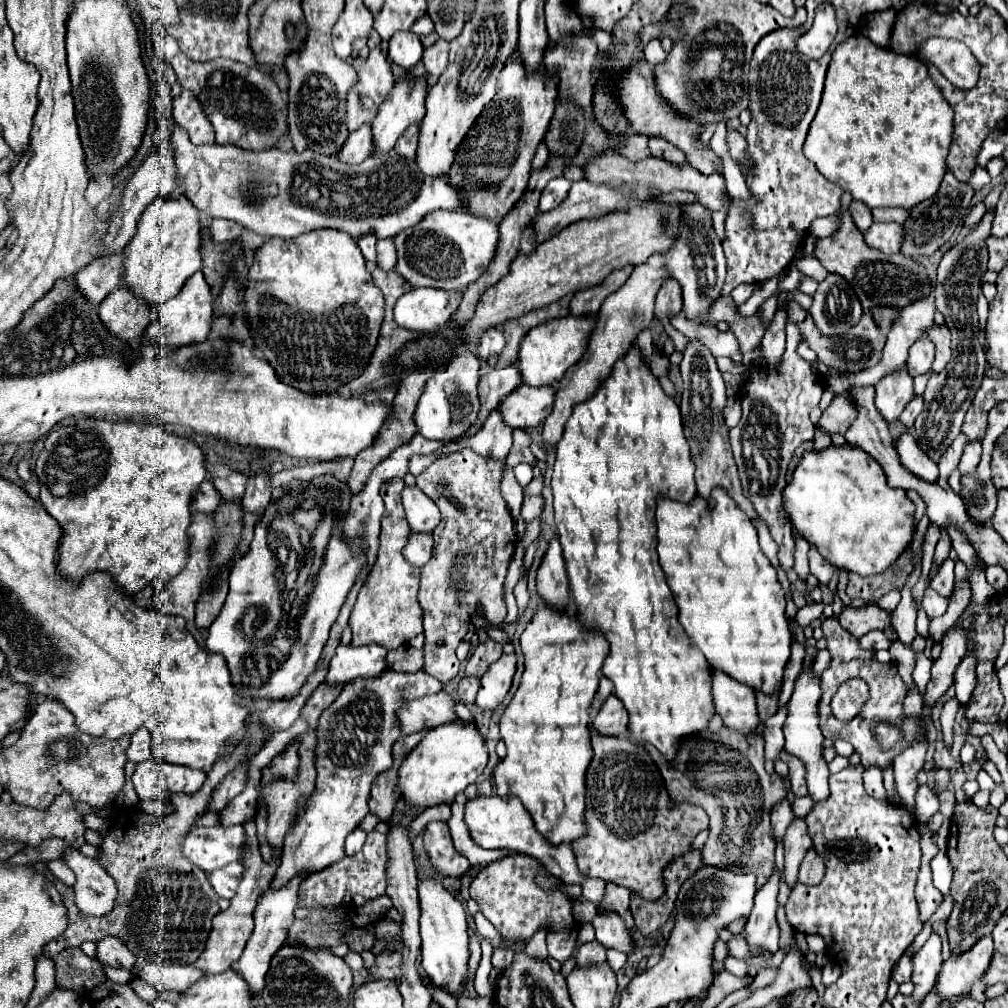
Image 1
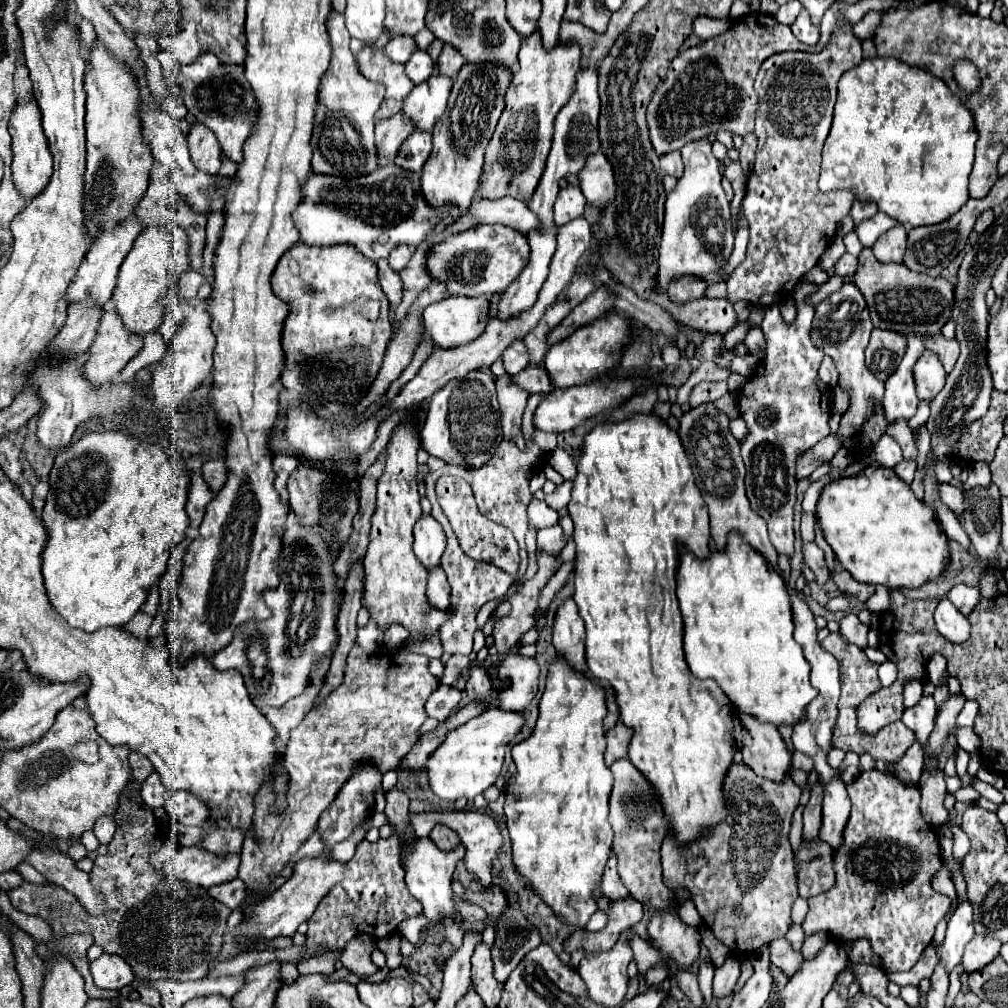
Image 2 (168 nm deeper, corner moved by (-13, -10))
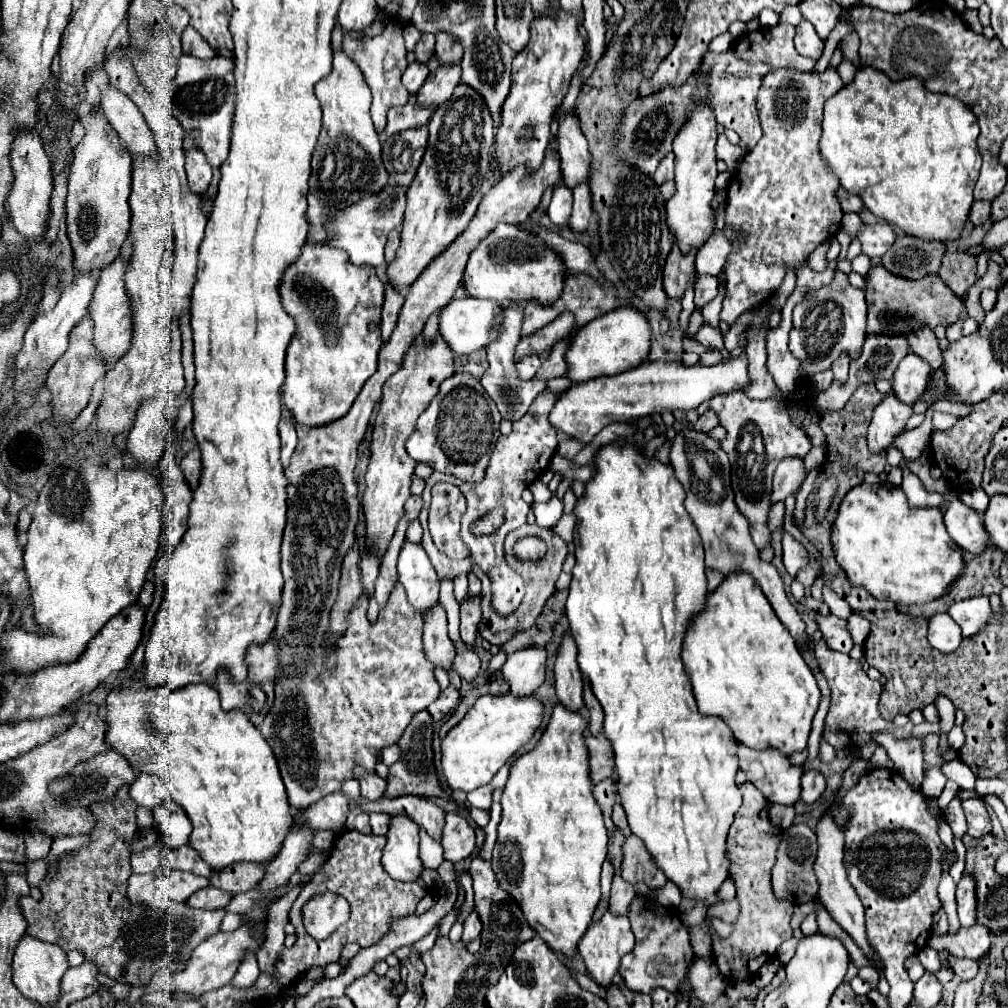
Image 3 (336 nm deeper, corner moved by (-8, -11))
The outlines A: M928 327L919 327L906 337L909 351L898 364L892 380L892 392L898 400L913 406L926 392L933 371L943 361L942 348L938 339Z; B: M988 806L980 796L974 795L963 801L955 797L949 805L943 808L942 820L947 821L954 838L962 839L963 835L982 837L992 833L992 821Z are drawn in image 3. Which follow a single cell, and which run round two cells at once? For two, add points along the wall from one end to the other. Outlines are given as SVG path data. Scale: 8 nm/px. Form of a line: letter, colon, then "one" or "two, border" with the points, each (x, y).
A: two, border (910, 353), (914, 353), (921, 358), (932, 371)
B: two, border (962, 801), (961, 807), (966, 823), (966, 832)

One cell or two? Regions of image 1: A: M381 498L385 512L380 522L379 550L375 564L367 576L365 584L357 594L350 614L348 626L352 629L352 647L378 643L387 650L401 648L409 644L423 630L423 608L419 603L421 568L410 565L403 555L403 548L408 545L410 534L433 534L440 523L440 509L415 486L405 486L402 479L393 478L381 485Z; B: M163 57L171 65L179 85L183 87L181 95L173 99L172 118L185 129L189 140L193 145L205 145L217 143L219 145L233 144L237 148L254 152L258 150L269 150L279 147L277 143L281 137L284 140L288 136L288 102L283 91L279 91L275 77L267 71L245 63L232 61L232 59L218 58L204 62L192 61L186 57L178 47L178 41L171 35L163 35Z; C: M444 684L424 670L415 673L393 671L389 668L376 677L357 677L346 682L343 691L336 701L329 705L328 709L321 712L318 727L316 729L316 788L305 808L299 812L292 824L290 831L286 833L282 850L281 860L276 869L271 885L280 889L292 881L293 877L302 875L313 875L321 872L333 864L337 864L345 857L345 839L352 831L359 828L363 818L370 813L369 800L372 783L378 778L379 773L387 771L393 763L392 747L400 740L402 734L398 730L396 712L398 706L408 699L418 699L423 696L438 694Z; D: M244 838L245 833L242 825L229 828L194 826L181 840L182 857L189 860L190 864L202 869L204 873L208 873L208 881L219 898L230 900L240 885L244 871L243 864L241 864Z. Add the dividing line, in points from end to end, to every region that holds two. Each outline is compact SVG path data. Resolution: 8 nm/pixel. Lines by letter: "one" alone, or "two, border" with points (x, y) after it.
A: two, border (404, 485), (401, 491), (401, 507), (404, 511), (410, 533)
B: two, border (183, 90), (189, 91), (200, 105), (201, 110), (213, 129), (215, 142)
C: one
D: two, border (240, 862), (234, 861), (214, 868), (209, 874)

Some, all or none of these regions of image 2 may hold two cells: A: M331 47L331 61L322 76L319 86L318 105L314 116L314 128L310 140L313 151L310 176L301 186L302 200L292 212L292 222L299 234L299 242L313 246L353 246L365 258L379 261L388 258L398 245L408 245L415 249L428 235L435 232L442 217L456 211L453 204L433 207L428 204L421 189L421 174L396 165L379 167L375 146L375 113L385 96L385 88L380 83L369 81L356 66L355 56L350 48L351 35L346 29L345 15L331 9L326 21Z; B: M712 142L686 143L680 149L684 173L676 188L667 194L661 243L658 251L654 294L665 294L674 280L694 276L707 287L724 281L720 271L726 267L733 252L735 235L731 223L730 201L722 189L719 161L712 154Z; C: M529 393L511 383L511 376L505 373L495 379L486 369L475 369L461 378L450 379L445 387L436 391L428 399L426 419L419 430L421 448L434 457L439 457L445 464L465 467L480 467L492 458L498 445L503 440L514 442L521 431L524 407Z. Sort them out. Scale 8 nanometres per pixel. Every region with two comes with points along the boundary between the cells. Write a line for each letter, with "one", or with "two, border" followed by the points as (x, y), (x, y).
A: two, border (379, 167), (367, 174), (353, 177), (313, 172)
B: one
C: two, border (495, 379), (494, 386), (499, 405), (500, 427), (503, 439)

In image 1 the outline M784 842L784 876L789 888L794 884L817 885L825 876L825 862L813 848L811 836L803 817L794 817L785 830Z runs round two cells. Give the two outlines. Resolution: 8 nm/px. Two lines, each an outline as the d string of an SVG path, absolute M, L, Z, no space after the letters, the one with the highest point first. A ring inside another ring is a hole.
M794 817L787 830L785 830L782 841L785 845L785 882L787 882L789 888L792 888L798 881L798 866L801 864L802 858L805 857L807 850L813 848L805 818Z
M811 848L807 850L798 866L798 882L806 886L815 886L824 878L825 871L824 859L816 853L815 848Z

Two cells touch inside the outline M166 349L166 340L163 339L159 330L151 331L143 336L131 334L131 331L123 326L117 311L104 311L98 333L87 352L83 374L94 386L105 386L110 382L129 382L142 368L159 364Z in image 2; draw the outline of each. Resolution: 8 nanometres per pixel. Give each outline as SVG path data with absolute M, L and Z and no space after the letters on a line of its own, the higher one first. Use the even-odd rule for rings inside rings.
M104 311L98 333L95 335L94 342L87 352L85 364L83 365L83 374L94 386L109 385L110 382L115 382L126 364L139 353L143 345L143 336L131 334L131 331L123 326L117 311Z
M159 330L151 331L143 335L144 345L133 357L126 367L120 372L115 382L129 382L134 379L136 373L142 368L157 365L161 362L167 349L166 340Z

